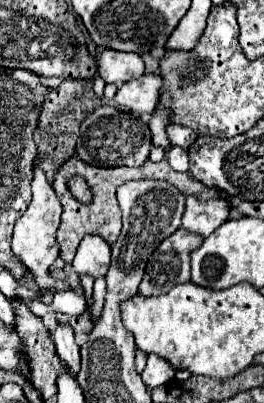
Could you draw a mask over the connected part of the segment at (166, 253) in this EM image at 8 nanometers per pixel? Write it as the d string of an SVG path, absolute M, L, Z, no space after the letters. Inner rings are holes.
M179 228L165 238L149 258L145 276L139 284L139 294L159 296L173 286L191 280L191 252L203 244L203 238L195 232Z

